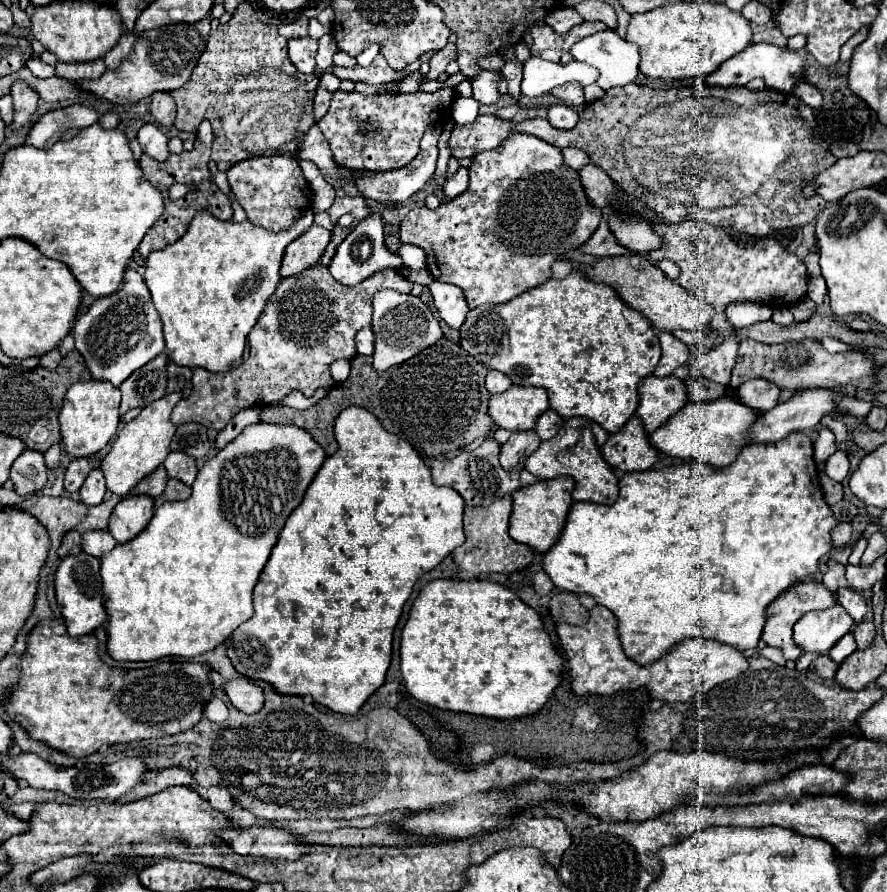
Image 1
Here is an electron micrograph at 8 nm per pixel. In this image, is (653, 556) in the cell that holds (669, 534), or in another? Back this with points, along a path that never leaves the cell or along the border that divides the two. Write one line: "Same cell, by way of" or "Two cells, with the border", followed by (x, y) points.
Same cell, by way of (655, 539)

